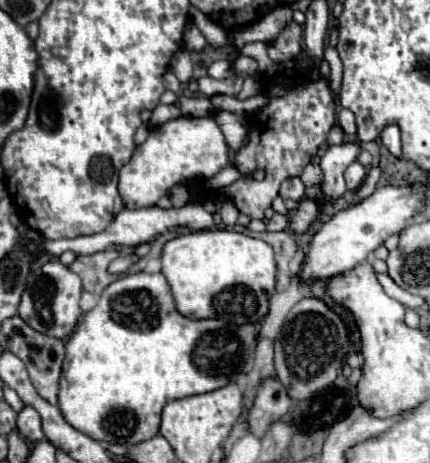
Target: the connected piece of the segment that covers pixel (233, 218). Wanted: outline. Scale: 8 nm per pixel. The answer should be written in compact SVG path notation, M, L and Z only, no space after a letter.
M225 202L221 208L221 220L227 228L233 228L237 222L237 208L231 202Z

